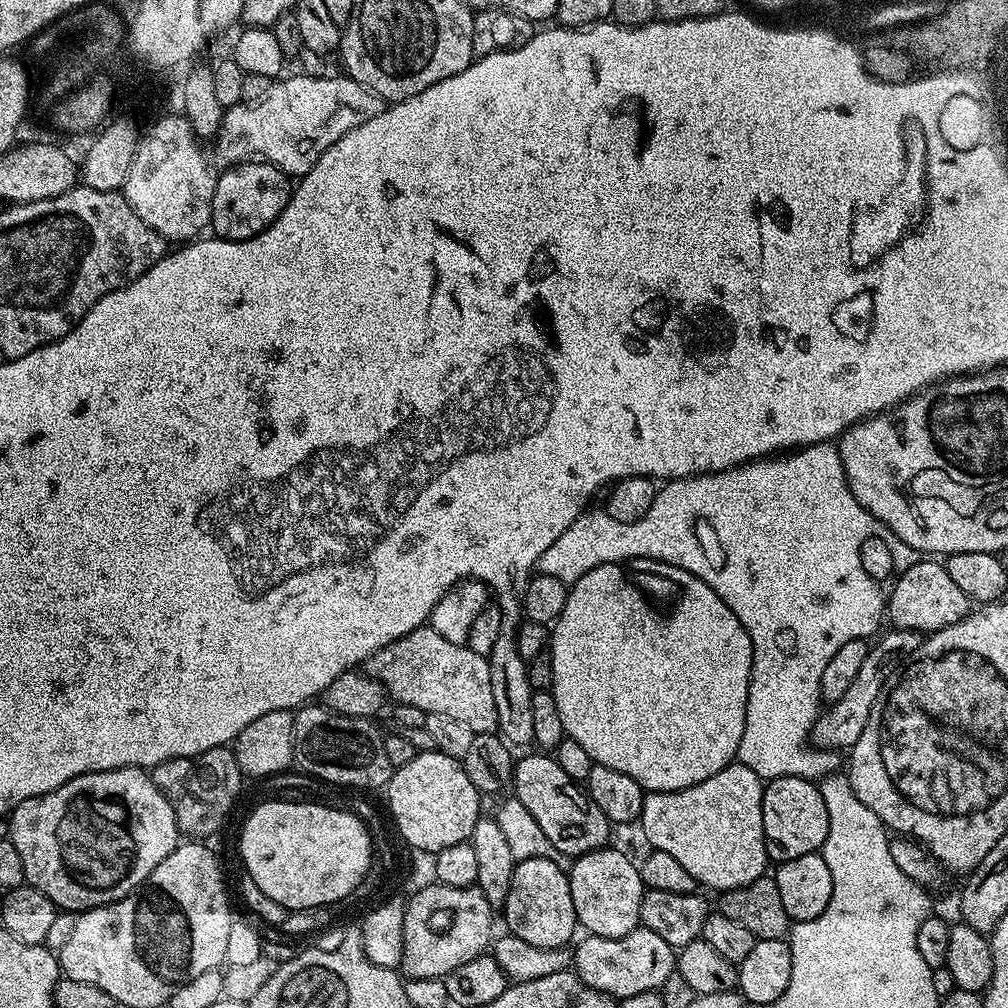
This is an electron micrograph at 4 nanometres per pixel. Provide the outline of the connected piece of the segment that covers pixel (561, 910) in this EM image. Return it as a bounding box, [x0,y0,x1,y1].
[502,858,578,948]

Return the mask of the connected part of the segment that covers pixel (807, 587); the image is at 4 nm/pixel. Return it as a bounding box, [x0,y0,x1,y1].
[535,442,886,782]

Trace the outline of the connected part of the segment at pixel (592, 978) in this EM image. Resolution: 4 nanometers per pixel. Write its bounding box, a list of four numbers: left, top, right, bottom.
[574,927,677,1001]

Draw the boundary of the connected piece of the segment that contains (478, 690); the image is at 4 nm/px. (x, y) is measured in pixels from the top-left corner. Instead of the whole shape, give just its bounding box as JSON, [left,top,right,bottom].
[367,626,498,734]

